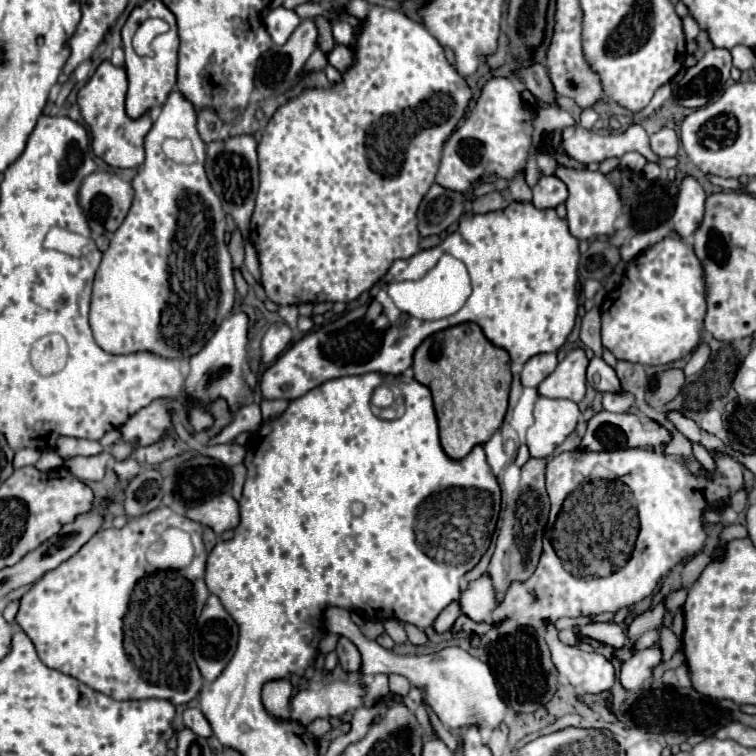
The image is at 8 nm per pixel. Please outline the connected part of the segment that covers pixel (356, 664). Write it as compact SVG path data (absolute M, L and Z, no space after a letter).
M340 638L338 640L336 654L338 654L338 660L340 660L340 664L342 664L342 668L346 672L358 674L358 668L360 668L360 652L358 652L358 648L348 638Z

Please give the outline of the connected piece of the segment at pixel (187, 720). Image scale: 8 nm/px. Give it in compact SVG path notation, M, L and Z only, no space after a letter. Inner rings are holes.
M186 708L184 710L184 726L188 726L190 730L194 730L198 736L204 736L204 738L208 738L212 734L212 728L200 708Z

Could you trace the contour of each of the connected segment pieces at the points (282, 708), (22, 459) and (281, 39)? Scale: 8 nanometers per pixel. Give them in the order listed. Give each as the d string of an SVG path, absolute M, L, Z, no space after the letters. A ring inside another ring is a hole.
M274 680L268 682L262 690L262 704L266 708L266 712L274 718L282 718L286 716L286 720L290 718L290 698L292 698L292 684L288 680Z
M24 448L24 450L16 450L14 454L14 468L22 468L22 466L30 466L36 464L36 460L40 458L40 452L34 448Z
M274 8L264 18L264 26L268 34L272 36L274 44L284 44L298 24L300 24L298 14L288 8Z

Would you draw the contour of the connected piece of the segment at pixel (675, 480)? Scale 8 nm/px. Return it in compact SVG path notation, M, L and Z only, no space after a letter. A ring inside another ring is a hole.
M628 448L628 450L610 450L610 452L588 452L588 450L572 450L572 452L562 452L546 462L546 490L550 496L550 513L548 518L548 530L546 540L543 541L542 556L538 562L538 568L534 574L524 580L524 582L512 582L504 594L504 600L494 608L492 612L492 624L500 624L504 620L512 620L518 626L532 626L534 630L544 630L548 622L556 622L558 618L578 618L578 616L596 616L600 612L616 612L618 608L632 606L646 596L652 594L652 590L657 587L658 580L666 576L676 564L684 562L688 556L694 556L702 550L708 534L706 534L706 524L704 524L704 512L718 508L720 504L728 502L728 496L736 494L744 482L742 482L742 466L734 460L728 458L728 454L712 454L716 470L704 472L704 474L692 474L688 470L686 462L678 462L670 456L666 456L660 450L644 450L644 448ZM596 464L604 464L608 470L614 472L618 480L622 480L630 490L634 490L634 498L638 504L638 518L640 518L640 532L632 550L630 560L626 562L624 568L616 570L614 574L606 578L574 578L570 572L562 568L560 558L556 556L554 548L548 548L548 536L552 534L552 524L564 524L566 526L566 540L570 540L570 546L580 546L580 480L582 476L588 478L590 472L596 468Z

